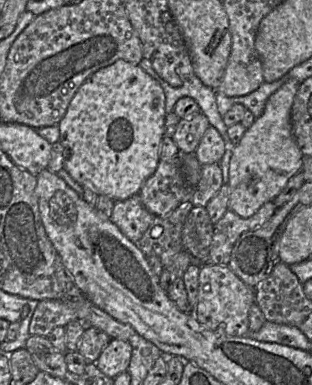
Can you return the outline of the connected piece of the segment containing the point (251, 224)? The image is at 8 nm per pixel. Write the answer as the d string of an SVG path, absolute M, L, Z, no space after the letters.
M273 201L266 202L259 210L248 218L242 218L232 210L228 209L224 216L214 224L214 235L209 253L208 261L203 264L208 265L228 265L231 259L233 247L238 238L245 232L253 231L264 225L276 212L277 206Z

